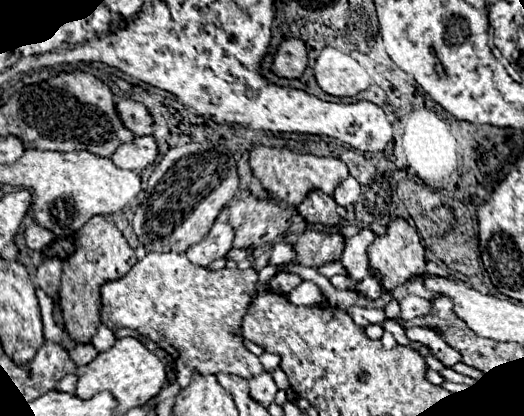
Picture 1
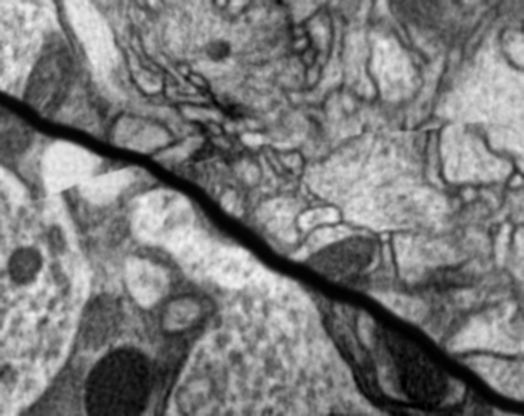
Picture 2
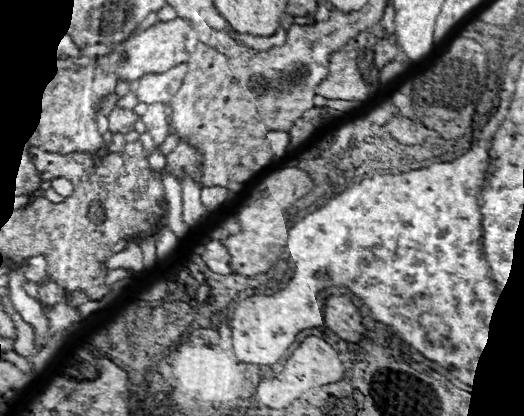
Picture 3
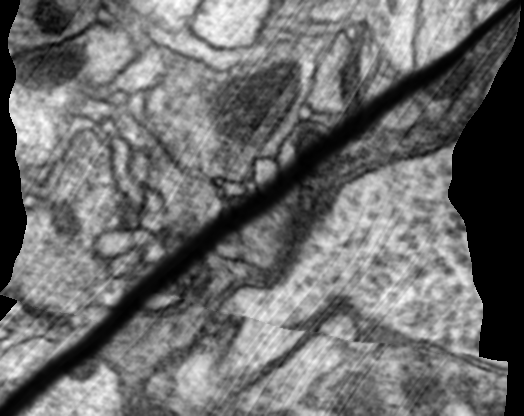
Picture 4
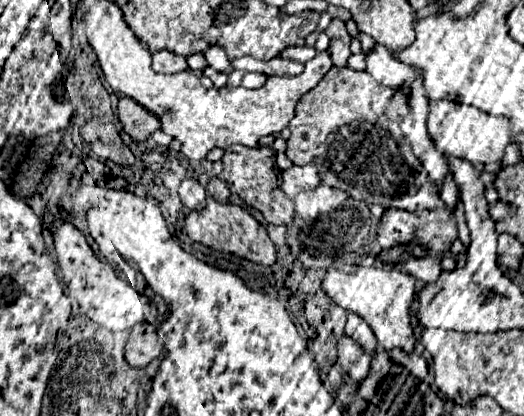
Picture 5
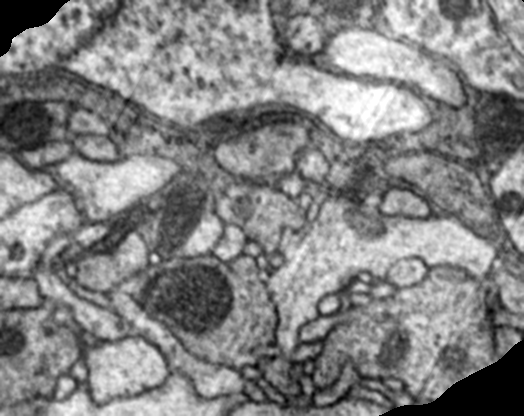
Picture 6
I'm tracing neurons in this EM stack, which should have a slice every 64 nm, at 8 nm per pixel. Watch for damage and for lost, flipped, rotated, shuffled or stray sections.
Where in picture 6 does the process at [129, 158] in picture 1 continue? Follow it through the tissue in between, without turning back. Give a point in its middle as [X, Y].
[93, 148]

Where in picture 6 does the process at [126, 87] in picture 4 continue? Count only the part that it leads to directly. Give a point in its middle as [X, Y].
[210, 380]

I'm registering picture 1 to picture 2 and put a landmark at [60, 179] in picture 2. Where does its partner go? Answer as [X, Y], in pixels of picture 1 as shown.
[434, 135]

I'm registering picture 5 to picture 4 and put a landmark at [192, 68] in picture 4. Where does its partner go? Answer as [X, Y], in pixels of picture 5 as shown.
[397, 105]

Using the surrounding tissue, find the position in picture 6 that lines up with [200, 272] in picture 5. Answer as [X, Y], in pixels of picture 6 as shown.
[273, 102]

